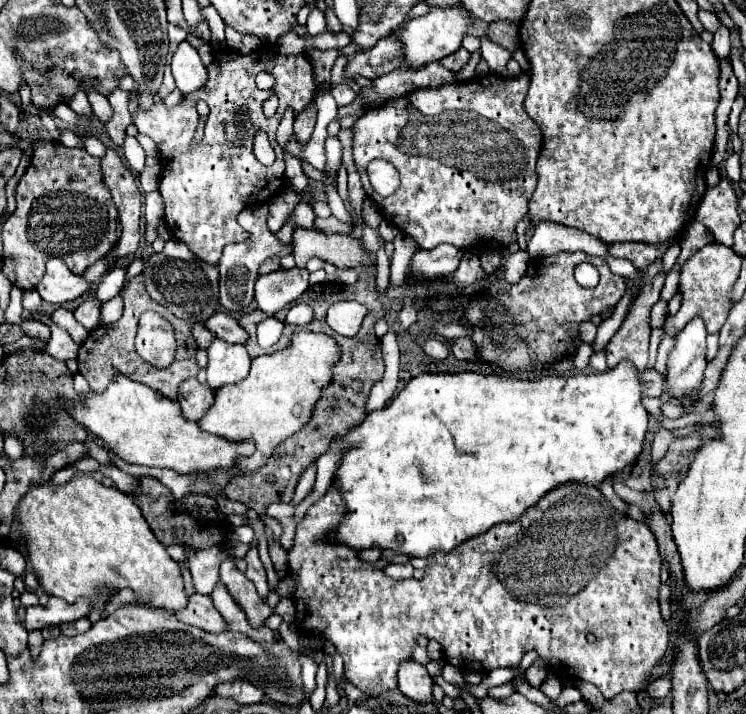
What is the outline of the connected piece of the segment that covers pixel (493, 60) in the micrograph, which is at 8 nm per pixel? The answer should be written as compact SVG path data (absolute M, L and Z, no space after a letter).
M482 38L482 48L480 48L480 52L482 52L482 58L484 58L484 60L488 62L488 66L490 66L490 72L494 72L494 74L498 74L498 76L504 76L504 78L512 76L512 74L508 72L508 68L506 68L506 62L508 62L510 56L512 56L508 50L504 50L502 46L498 46L498 44Z

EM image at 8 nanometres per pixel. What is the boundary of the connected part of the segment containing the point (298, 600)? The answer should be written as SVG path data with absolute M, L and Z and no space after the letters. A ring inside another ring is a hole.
M582 482L560 484L554 490L550 490L548 494L544 494L538 500L538 504L530 506L516 522L496 524L488 532L478 534L478 536L462 542L458 548L454 548L450 552L432 552L428 556L428 566L426 566L426 574L422 580L386 578L386 574L382 570L372 570L372 566L368 562L362 562L356 552L350 552L350 548L338 548L332 544L318 544L318 532L326 532L326 528L334 528L334 524L338 524L338 516L342 516L342 500L338 500L338 492L334 492L334 488L328 488L326 496L322 500L318 500L314 506L310 506L306 516L296 526L294 546L288 550L288 570L290 570L290 574L294 574L294 578L298 582L296 592L294 592L296 624L304 632L322 632L334 644L334 648L342 654L344 674L346 674L348 682L352 682L356 688L360 688L362 692L366 692L370 696L382 694L382 692L398 686L398 682L396 682L398 664L402 660L412 658L412 650L414 650L416 638L420 634L424 634L430 640L440 642L444 648L446 662L456 666L458 670L462 670L466 674L468 672L486 674L494 668L518 666L518 662L522 660L522 656L528 650L536 650L544 662L548 662L552 668L556 668L556 672L560 672L560 676L572 678L572 680L592 682L594 686L598 686L598 690L604 694L604 698L614 698L616 694L620 694L624 690L640 692L642 688L646 688L646 684L652 680L652 670L656 666L660 666L662 658L666 656L670 628L668 628L668 622L660 614L658 588L660 588L662 560L658 556L658 544L654 540L654 534L650 532L650 528L644 522L636 522L636 520L616 512L616 508L604 498L604 494L596 486L582 484Z

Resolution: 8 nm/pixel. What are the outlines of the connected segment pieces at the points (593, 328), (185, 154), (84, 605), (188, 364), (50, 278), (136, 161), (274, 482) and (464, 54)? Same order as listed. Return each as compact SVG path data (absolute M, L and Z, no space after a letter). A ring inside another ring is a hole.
M590 321L582 323L579 328L580 340L586 343L592 343L596 338L597 329L598 326Z
M260 48L250 54L220 50L214 62L208 66L208 80L204 88L186 94L176 108L162 108L158 102L148 112L138 112L134 120L138 132L150 136L162 156L160 194L166 204L164 220L176 240L188 244L198 258L210 264L218 264L226 244L246 240L246 230L240 228L236 216L250 204L270 200L270 196L282 186L284 162L282 150L276 144L276 128L286 108L292 108L298 116L308 104L314 102L318 90L320 86L306 54L282 56L268 48ZM260 72L274 76L276 84L272 90L258 90L254 80ZM272 96L278 98L278 110L274 116L266 116L262 104ZM196 100L204 100L210 108L210 114L204 122L202 142L196 148L190 148L192 136L200 122L200 114L194 108ZM242 108L250 108L254 124L262 124L262 128L266 128L268 140L276 152L276 162L272 166L264 166L256 160L252 150L254 140L246 140L242 148L234 144L234 140L238 140L238 128L234 128L234 120L238 120L238 112L242 112Z
M50 596L46 606L30 606L26 608L26 616L24 616L24 626L28 630L40 630L46 626L58 626L62 622L74 622L78 618L88 616L88 612L92 610L92 604L88 598L78 598L74 604L68 604L62 598L54 598Z
M136 276L132 278L124 290L122 290L122 296L124 296L124 312L122 312L122 318L110 326L98 326L94 328L88 338L84 340L84 344L80 344L80 352L78 352L78 366L80 366L80 374L88 380L90 388L94 392L102 392L106 388L106 384L110 382L110 374L112 372L122 372L124 376L132 378L132 380L138 380L146 386L150 386L152 390L160 392L162 396L166 398L176 398L178 396L178 384L190 376L196 376L198 374L198 366L196 366L196 360L194 360L194 354L198 350L198 346L194 344L194 338L190 336L190 324L186 324L184 320L176 318L170 310L162 308L158 302L150 300L144 284L142 284L142 276ZM146 310L156 310L158 314L162 314L166 320L172 320L172 328L174 328L174 334L176 334L176 342L178 342L178 350L176 350L176 358L174 362L168 366L168 368L154 368L150 364L146 364L134 350L134 336L136 336L136 324L138 324L138 318L142 312Z
M60 258L46 262L46 274L38 284L38 292L48 304L64 304L82 298L90 290L90 282L84 276L72 274Z
M126 136L126 140L124 140L124 144L122 144L122 150L124 150L124 156L126 156L126 160L128 160L128 164L136 170L136 172L142 172L144 170L144 150L142 150L142 146L138 144L138 140L134 138L134 136Z
M316 284L316 286L310 286L310 290L306 290L298 298L298 302L306 302L314 308L314 320L306 326L306 330L330 334L336 340L338 348L340 348L340 360L336 364L332 364L332 380L322 390L322 396L318 398L310 420L294 436L284 440L280 446L276 446L276 450L272 452L268 462L254 476L250 476L250 482L248 482L248 476L240 476L240 478L232 480L224 490L226 498L238 500L246 508L256 510L258 514L264 514L264 508L270 502L290 502L292 500L298 478L302 476L302 472L310 464L316 462L318 456L322 456L328 450L332 438L336 434L348 432L354 424L360 424L366 418L366 414L368 414L366 412L366 402L368 402L370 390L378 380L382 380L385 363L382 348L380 348L380 340L374 334L374 322L376 322L374 314L380 314L380 312L374 310L374 306L370 306L370 314L364 318L358 334L352 336L352 338L336 334L326 324L326 310L330 308L332 302L344 298L344 290L350 290L350 288L348 286L334 286L334 284Z
M460 48L458 52L454 52L454 54L446 56L446 60L440 60L440 64L442 64L444 68L448 68L448 70L456 72L456 70L460 70L460 68L468 62L468 58L470 58L470 52L468 52L468 50L464 50L464 48Z

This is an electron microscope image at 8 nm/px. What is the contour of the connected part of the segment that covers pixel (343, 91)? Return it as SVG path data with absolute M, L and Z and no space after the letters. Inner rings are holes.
M340 84L336 88L332 88L332 94L334 94L334 100L338 106L344 106L344 104L350 104L350 100L354 100L354 90L350 90L346 84Z

